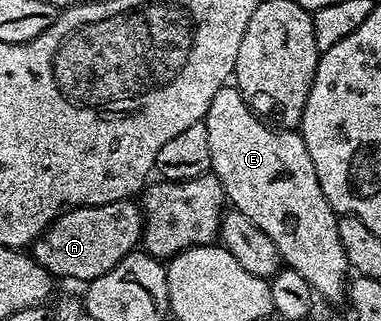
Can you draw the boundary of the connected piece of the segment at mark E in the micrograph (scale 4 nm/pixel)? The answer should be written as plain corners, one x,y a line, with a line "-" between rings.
225,85
214,93
210,109
202,120
206,125
206,137
210,137
211,174
218,177
224,187
225,200
235,210
241,211
274,245
278,245
281,260
291,270
302,273
310,281
313,292
330,302
336,303
345,298
346,288
350,282
350,268
342,241
338,241
338,216
326,201
322,185
318,185
318,173
314,173
314,161
306,153
306,141
296,129
277,129
269,125
240,96
235,85

